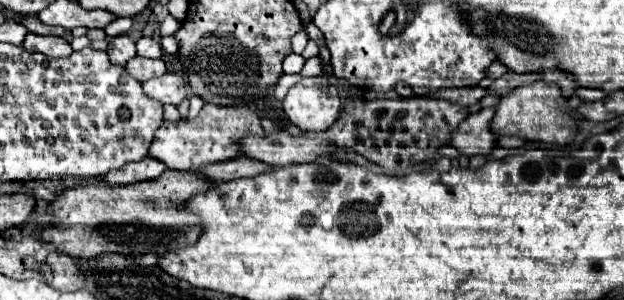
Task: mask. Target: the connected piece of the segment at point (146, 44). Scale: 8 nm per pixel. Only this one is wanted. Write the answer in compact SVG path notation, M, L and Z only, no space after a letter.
M140 38L136 46L138 46L138 56L144 56L144 58L162 58L164 54L162 46L154 38Z

